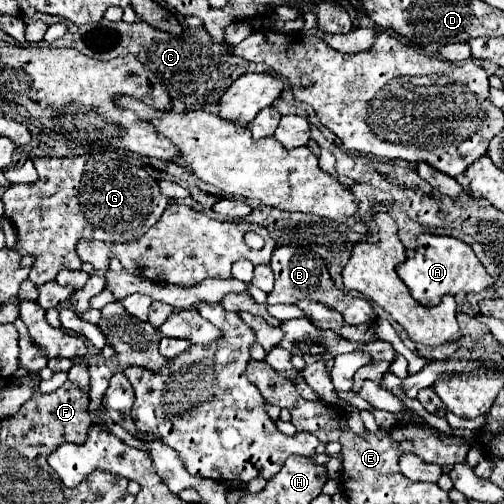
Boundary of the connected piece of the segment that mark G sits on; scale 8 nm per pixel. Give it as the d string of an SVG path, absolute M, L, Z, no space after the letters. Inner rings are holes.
M78 156L78 158L34 158L40 180L36 184L14 184L2 194L4 216L14 224L18 232L16 252L32 254L36 262L30 270L30 280L36 286L42 286L56 278L58 270L80 270L82 262L76 254L76 242L82 238L130 242L146 234L148 228L156 224L162 212L170 206L170 200L160 192L158 180L154 180L144 168L132 166L122 160L104 158L104 156Z

